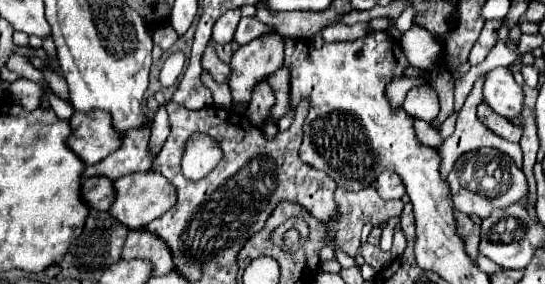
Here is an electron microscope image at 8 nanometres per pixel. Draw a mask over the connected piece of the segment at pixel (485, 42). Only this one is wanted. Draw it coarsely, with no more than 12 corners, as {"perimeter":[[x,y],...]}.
{"perimeter":[[503,19],[485,23],[475,49],[471,49],[471,65],[487,57],[497,39]]}

